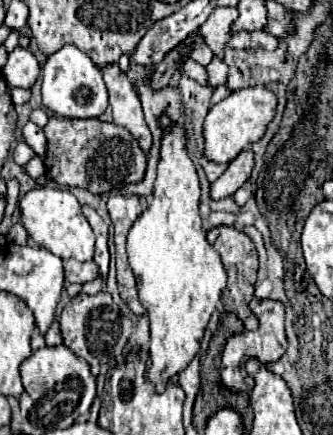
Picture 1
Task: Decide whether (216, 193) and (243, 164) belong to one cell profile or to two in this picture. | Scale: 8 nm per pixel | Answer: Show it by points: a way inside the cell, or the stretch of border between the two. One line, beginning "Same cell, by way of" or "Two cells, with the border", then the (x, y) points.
Same cell, by way of (233, 180)

